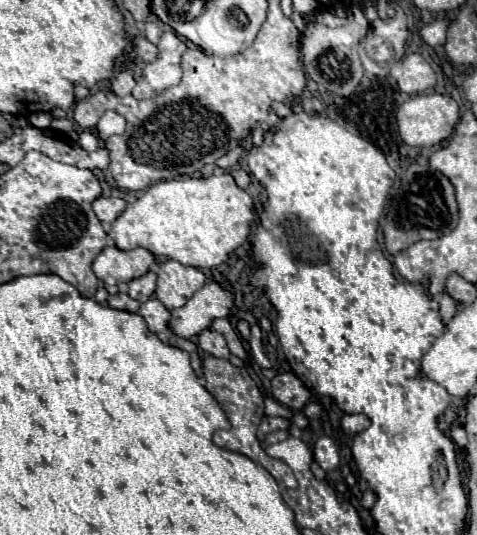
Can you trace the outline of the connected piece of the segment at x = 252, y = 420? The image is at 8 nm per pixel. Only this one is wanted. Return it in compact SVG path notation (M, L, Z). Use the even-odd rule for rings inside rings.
M206 356L204 362L204 378L206 378L206 390L212 392L212 396L216 398L216 402L220 404L220 408L224 410L224 414L228 416L230 420L230 430L218 430L216 434L222 438L224 442L224 448L232 450L232 452L240 452L244 456L248 456L250 460L254 460L256 464L264 466L280 486L286 486L286 488L294 488L296 486L296 480L294 480L294 474L292 470L288 468L286 462L282 460L276 460L276 458L270 458L260 442L256 440L256 430L260 426L260 420L264 416L264 398L256 386L256 382L252 380L252 376L248 374L248 370L242 366L234 366L230 364L228 360L222 360L222 358L214 358L214 356Z

